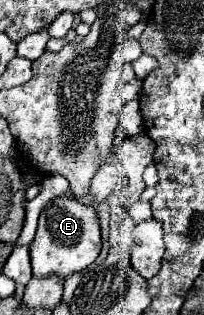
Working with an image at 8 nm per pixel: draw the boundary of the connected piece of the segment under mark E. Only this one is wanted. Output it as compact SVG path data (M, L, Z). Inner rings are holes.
M59 197L51 201L39 217L39 229L33 245L29 247L33 277L43 279L49 275L57 275L59 279L67 279L73 273L87 269L101 253L101 233L99 233L99 217L95 209L81 205L77 199Z

